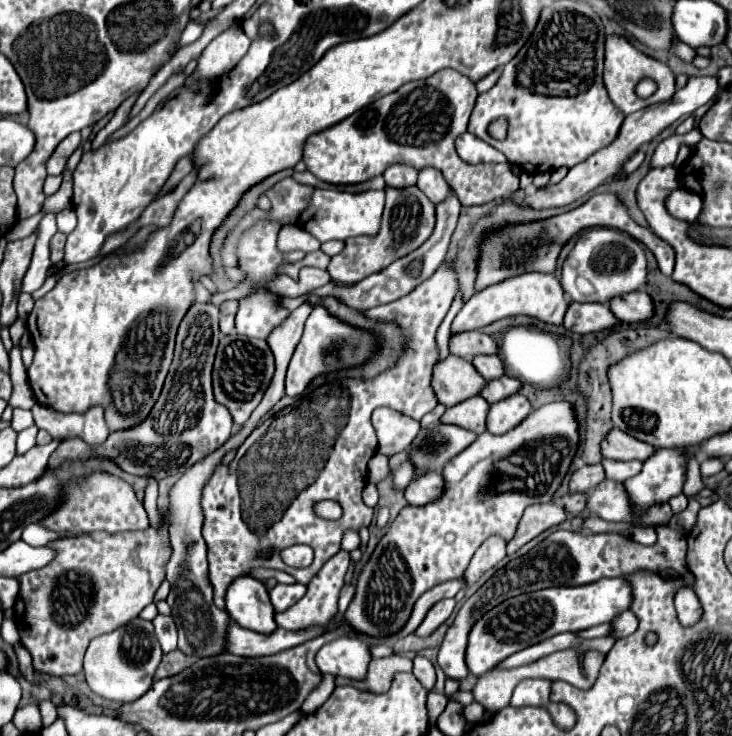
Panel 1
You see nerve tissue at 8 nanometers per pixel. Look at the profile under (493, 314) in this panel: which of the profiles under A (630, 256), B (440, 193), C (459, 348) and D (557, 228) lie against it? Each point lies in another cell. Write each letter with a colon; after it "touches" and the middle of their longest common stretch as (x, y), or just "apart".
A: touches (563, 290)
B: apart
C: touches (466, 330)
D: touches (514, 275)

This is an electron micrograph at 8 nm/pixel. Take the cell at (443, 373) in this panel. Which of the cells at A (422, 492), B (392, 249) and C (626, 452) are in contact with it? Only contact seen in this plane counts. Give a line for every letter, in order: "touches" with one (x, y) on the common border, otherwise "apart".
A: apart
B: apart
C: apart

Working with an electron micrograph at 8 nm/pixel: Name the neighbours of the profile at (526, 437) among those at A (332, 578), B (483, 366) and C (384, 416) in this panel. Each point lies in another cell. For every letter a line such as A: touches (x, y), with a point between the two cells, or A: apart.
A: touches (311, 625)
B: apart
C: apart

